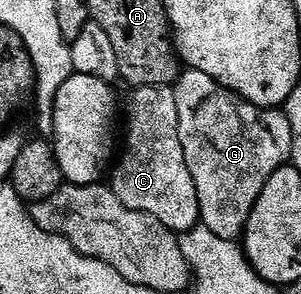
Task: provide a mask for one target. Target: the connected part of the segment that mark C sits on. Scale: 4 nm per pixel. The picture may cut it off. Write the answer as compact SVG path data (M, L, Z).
M137 85L131 92L128 142L111 170L110 187L126 207L150 215L170 232L183 235L197 228L201 220L198 187L194 187L194 175L186 167L186 155L182 155L182 139L178 135L176 90L170 85Z

